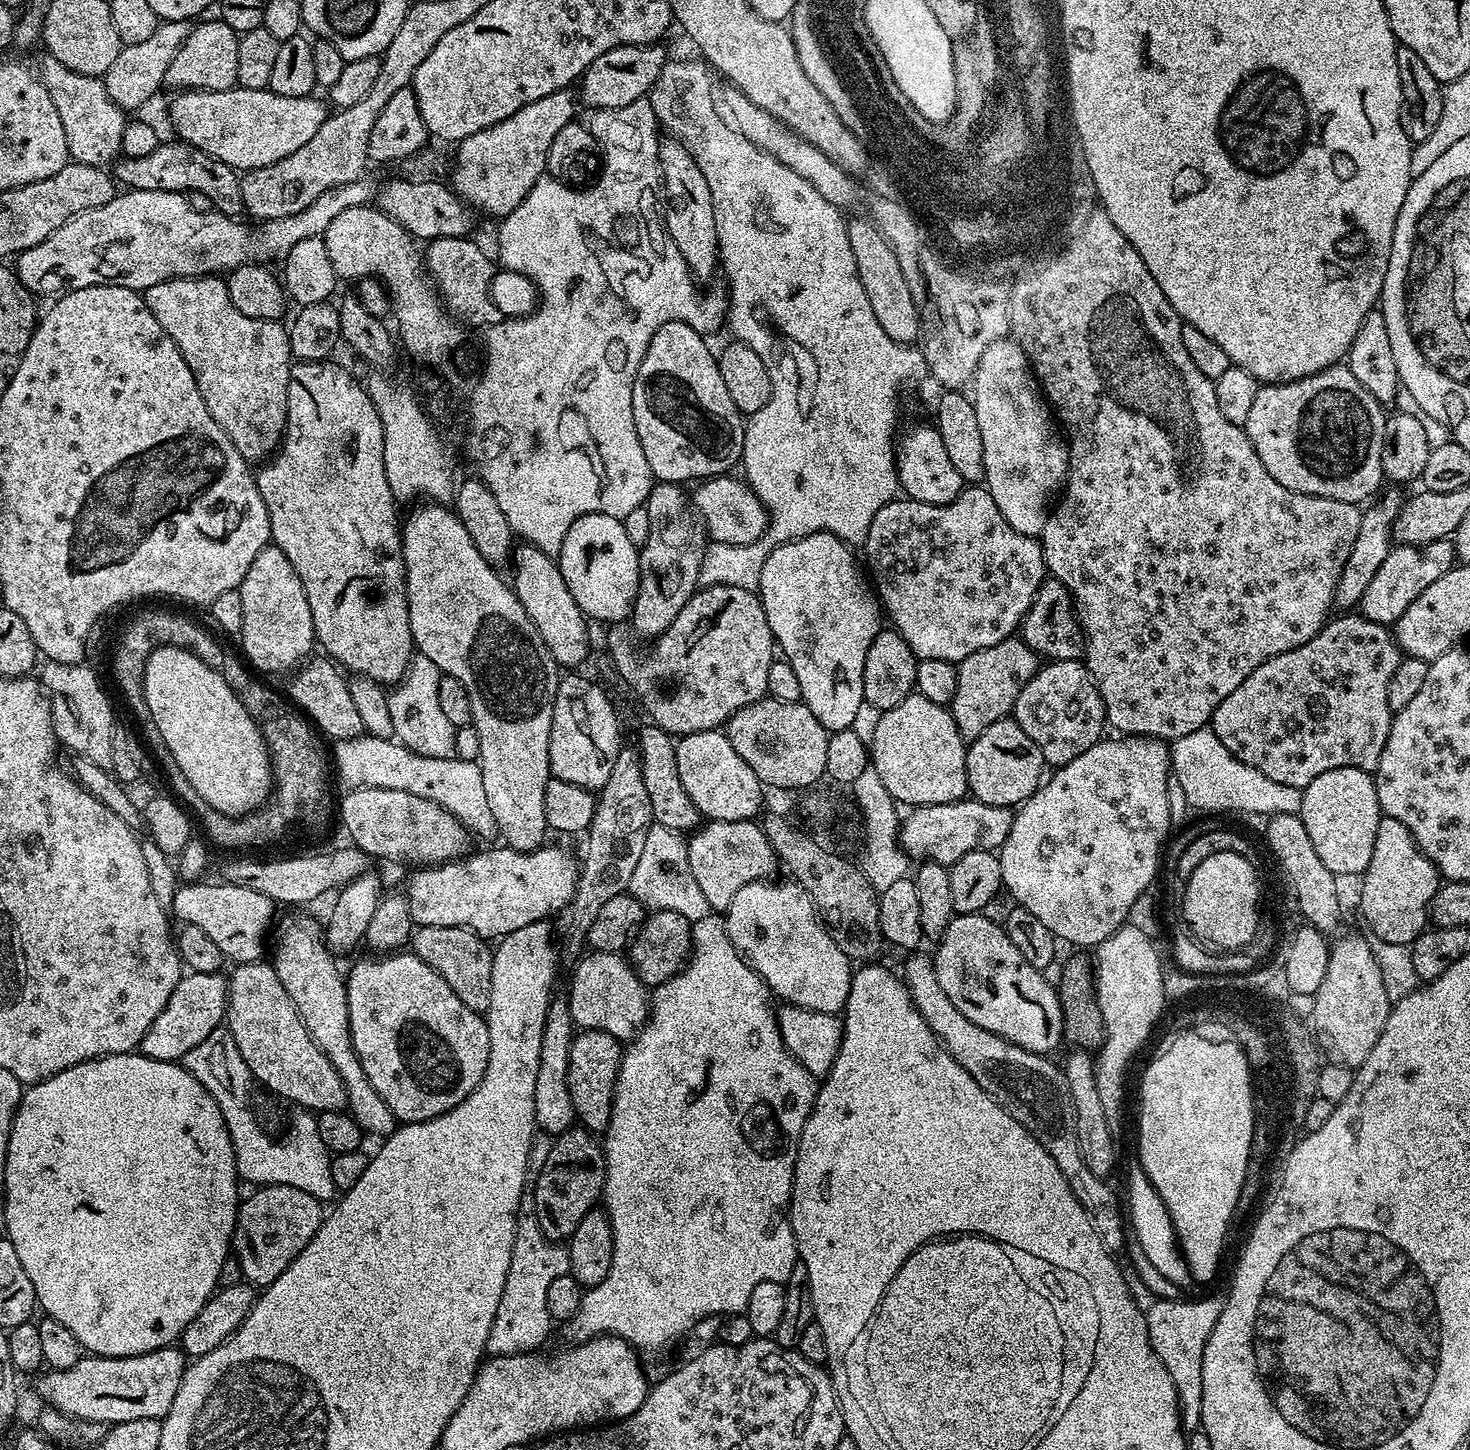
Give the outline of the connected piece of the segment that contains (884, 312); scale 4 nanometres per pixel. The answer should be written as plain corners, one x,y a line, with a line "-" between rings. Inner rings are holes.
871,219
847,221
850,250
854,254
856,269
862,282
862,290
870,298
870,306
874,309
874,318
887,336
894,338
899,344
915,345
921,339
920,312
916,309
918,297
906,286
906,278
902,275
902,266
898,266
898,258
888,244
887,238
876,228

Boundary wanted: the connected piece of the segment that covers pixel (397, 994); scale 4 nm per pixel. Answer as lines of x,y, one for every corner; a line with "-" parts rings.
400,950
395,954
384,954
379,958
372,958
376,960
360,960
352,968
352,973
347,973
346,983
348,986
348,1013
350,1014
350,1034
352,1035
352,1041
354,1042
354,1050
358,1054
358,1058
362,1062
362,1070
366,1070
366,1078
370,1082
370,1086
374,1086
374,1090
378,1090
378,1094
382,1098
382,1102
386,1102
386,1106
390,1106
390,1110
395,1114
397,1121
405,1124
420,1124
424,1120
429,1120
435,1116
441,1116
446,1114
452,1108
458,1107
458,1105
464,1101
464,1099
472,1093
478,1086
478,1082
483,1078
484,1071
488,1065
488,1055
490,1054
490,1034
488,1033
488,1021
481,1013
477,1012
476,1009
466,1006
466,1002
462,1002
462,998
458,998
458,994
454,994
454,990
450,990
450,986
444,981
441,976
438,975
433,968
426,966
426,962
422,962
422,958
418,958
416,953
411,950

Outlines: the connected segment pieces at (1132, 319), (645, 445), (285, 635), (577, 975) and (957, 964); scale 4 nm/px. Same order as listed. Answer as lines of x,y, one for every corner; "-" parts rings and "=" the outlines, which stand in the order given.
1102,210
1092,212
1082,226
1084,229
1065,248
1049,256
1034,257
1017,274
1016,281
1011,281
1008,289
1011,339
1032,365
1036,383
1054,409
1068,446
1066,487
1058,503
1049,511
1042,533
1044,566
1051,579
1066,586
1076,605
1076,617
1084,629
1086,641
1083,659
1100,692
1107,723
1111,727
1113,724
1120,734
1151,736
1171,742
1182,738
1182,734
1205,727
1222,698
1234,694
1262,662
1286,650
1294,650
1316,636
1318,626
1329,619
1332,595
1348,552
1354,546
1354,538
1358,538
1362,512
1354,504
1286,490
1282,482
1270,478
1243,427
1222,418
1216,405
1216,385
1194,366
1190,354
1186,354
1186,346
1182,346
1180,315
1174,306
1170,306
1166,294
1162,294
1162,286
1154,282
1154,274
1146,270
1146,262
1142,262
1138,250
1130,246
1122,230
1118,230
=
666,322
654,334
654,338
650,338
650,346
646,350
646,354
642,358
642,362
638,366
638,374
634,382
634,398
632,405
634,406
634,426
638,434
638,442
642,442
642,454
646,454
646,462
650,462
650,470
653,477
657,481
683,485
683,480
692,480
691,482
699,482
705,478
713,476
723,476
733,471
732,467
741,463
744,455
744,425
745,417
738,410
738,406
734,406
734,398
730,398
730,393
726,391
726,382
722,382
722,370
720,369
720,361
715,351
708,349
708,344
701,333
694,331
689,324
682,322
=
275,546
262,549
258,558
250,562
250,570
246,570
246,578
242,578
238,591
244,615
238,640
248,655
247,663
264,672
291,673
305,659
303,656
314,648
316,631
302,578
298,578
294,566
290,566
290,558
=
595,950
589,953
575,961
572,989
566,992
573,1025
581,1029
601,1028
603,1032
611,1032
618,1041
631,1041
644,1027
650,1011
650,996
646,988
644,992
645,981
623,955
=
983,914
953,915
950,926
938,941
938,947
940,949
934,952
938,982
942,990
946,990
946,998
950,998
950,1002
954,1002
954,1006
958,1006
958,1010
962,1010
966,1018
970,1018
970,1022
1017,1044
1027,1052
1052,1054
1062,1044
1064,1023
1057,989
1046,982
1041,969
1030,966
1030,962
1022,958
1018,946
1010,942
1001,925
990,922

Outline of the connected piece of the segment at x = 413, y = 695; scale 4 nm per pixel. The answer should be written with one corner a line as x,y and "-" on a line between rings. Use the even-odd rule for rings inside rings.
417,655
408,665
408,673
403,680
387,693
390,715
393,722
395,739
406,745
414,754
422,754
426,758
450,758
456,755
456,729
442,714
442,705
438,702
438,686
441,670
430,658

